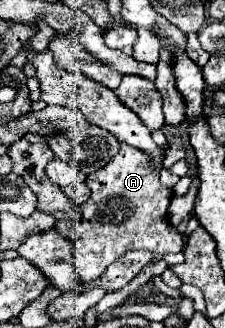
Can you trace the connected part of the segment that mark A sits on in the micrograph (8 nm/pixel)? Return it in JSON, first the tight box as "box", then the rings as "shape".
{"box":[55,144,183,284],"shape":[[[121,144],[119,154],[107,166],[103,166],[95,174],[87,176],[87,186],[91,190],[91,196],[87,202],[83,202],[83,206],[77,208],[75,218],[73,220],[57,220],[57,224],[55,224],[55,230],[71,240],[73,258],[75,258],[75,264],[81,272],[81,278],[85,282],[91,284],[93,280],[101,278],[103,272],[107,270],[107,266],[113,264],[117,258],[121,258],[129,250],[137,250],[137,248],[149,250],[153,254],[153,260],[149,264],[155,264],[165,256],[165,252],[161,248],[169,248],[169,252],[183,250],[183,236],[169,224],[169,218],[167,218],[173,194],[169,188],[165,188],[159,182],[159,170],[155,170],[149,164],[147,154],[143,154],[141,150],[137,150],[133,146]]]}

